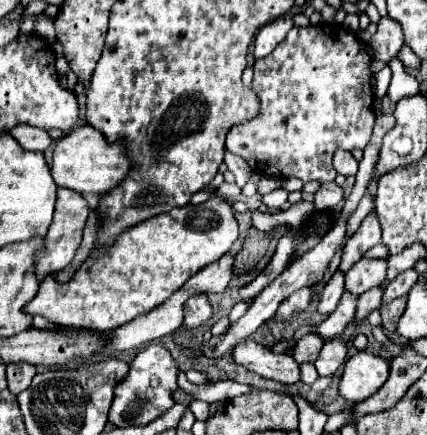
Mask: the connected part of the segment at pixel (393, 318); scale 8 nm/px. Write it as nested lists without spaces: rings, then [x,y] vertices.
[[[402,296],[402,298],[396,298],[396,300],[392,300],[390,304],[384,304],[384,306],[380,308],[382,324],[384,324],[384,328],[386,328],[388,332],[396,332],[396,322],[400,320],[404,308],[406,308],[406,298],[404,298],[404,296]]]

